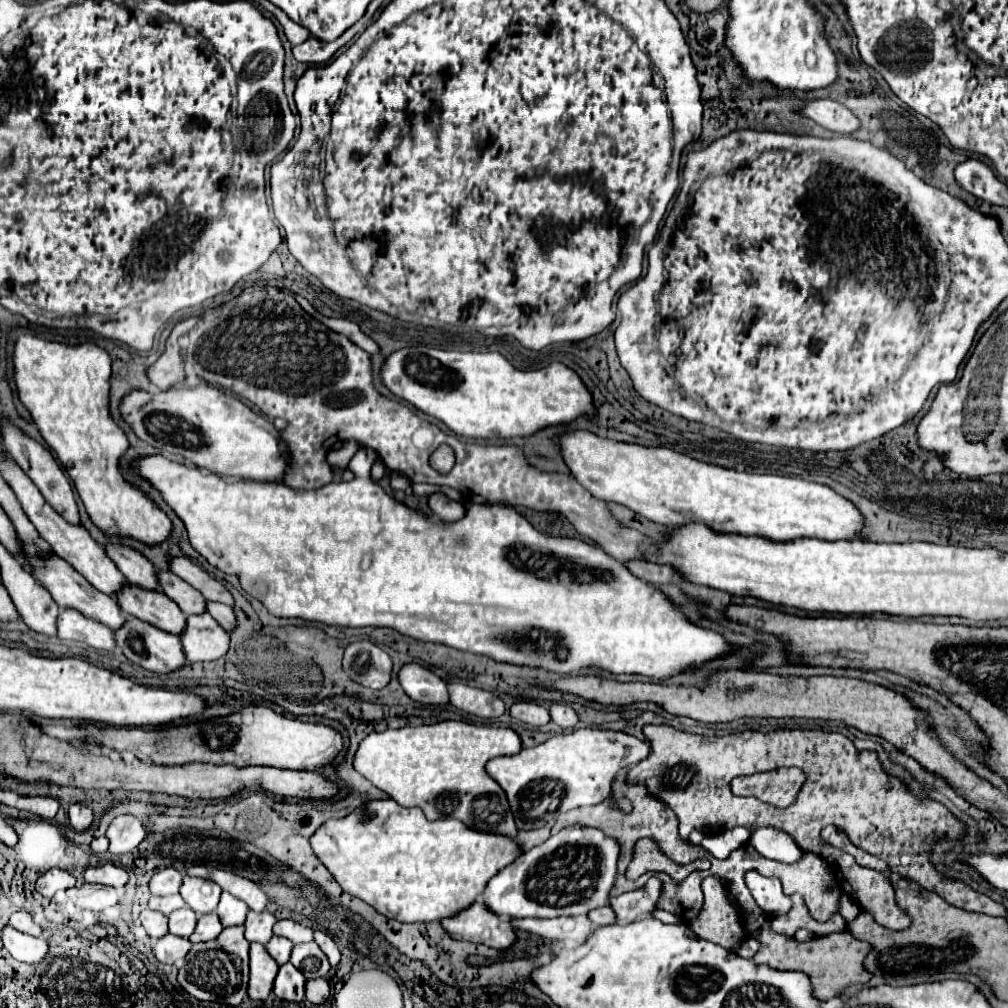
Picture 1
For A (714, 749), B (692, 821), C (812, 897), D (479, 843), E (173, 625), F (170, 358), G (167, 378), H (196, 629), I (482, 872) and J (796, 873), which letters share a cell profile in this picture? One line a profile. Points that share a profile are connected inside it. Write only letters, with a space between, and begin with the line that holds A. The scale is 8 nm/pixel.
A B
C J
D I
E
F G
H

